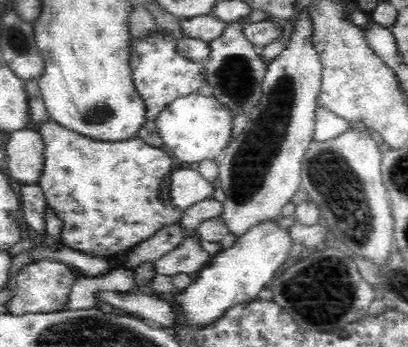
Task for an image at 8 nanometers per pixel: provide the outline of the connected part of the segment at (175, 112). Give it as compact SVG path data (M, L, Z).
M208 91L177 98L162 110L155 124L163 139L163 150L181 162L194 165L205 159L219 159L227 144L232 141L233 113Z

